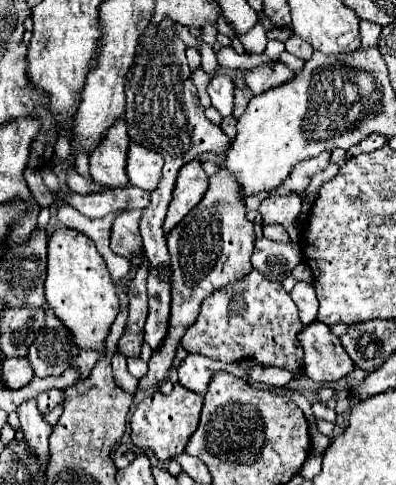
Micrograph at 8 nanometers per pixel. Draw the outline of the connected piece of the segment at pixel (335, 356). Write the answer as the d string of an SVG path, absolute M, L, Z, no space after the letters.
M316 320L308 326L304 326L302 332L298 334L298 340L304 348L304 372L308 378L312 378L316 382L336 382L336 380L340 380L352 372L354 362L350 360L348 352L342 348L340 338L334 336L326 324Z

